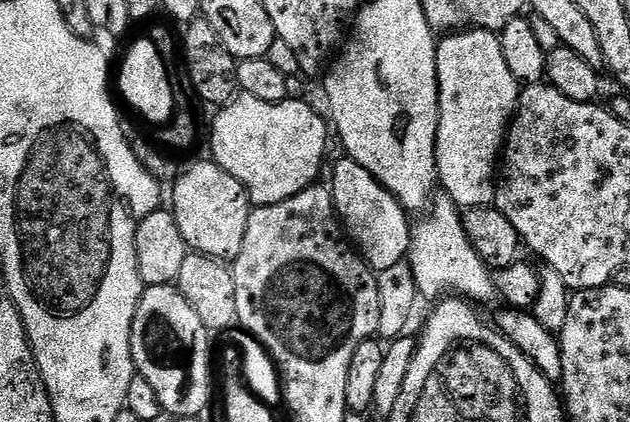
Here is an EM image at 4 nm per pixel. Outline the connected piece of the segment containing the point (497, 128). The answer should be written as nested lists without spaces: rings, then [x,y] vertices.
[[[469,28],[441,37],[436,47],[436,71],[440,85],[440,119],[436,137],[436,173],[439,185],[443,193],[449,194],[461,208],[491,206],[496,200],[498,163],[502,158],[512,115],[516,113],[521,87],[510,68],[506,68],[500,39],[491,30]]]

